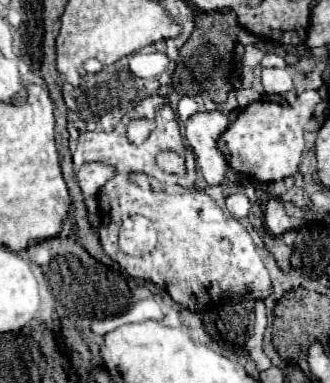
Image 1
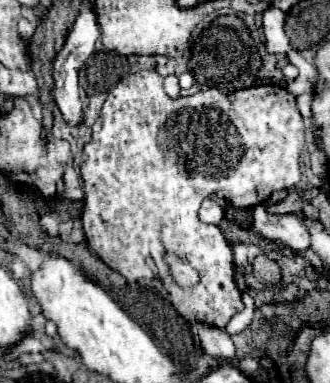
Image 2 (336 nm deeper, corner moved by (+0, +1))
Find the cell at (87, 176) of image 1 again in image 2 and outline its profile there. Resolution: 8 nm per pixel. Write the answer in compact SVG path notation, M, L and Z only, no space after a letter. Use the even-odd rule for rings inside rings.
M67 166L65 174L63 174L63 180L65 180L65 196L69 200L81 200L83 198L83 190L81 190L79 172L73 166Z

